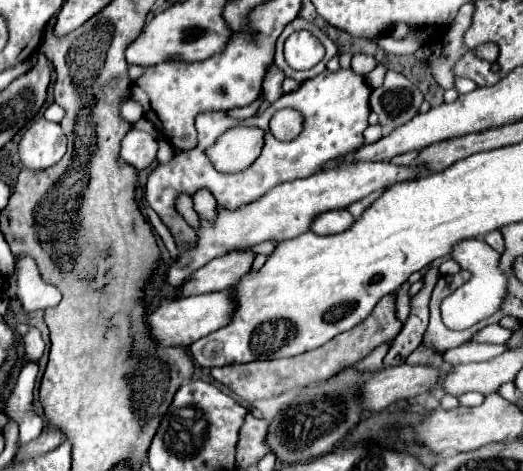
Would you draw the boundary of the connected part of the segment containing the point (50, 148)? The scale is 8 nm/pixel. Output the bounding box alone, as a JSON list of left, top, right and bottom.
[18,118,66,170]

